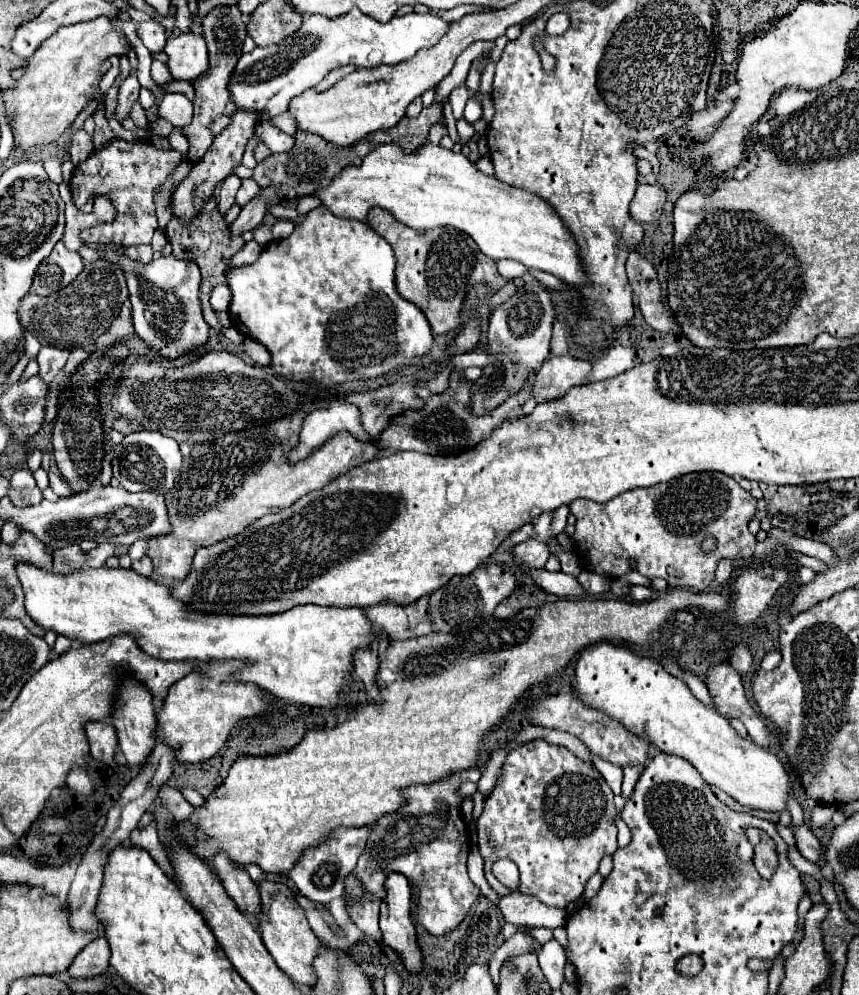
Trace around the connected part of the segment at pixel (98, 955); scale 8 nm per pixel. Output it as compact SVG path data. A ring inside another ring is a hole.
M98 933L98 937L76 955L72 965L68 967L68 975L72 979L90 979L104 975L108 965L110 965L110 947L104 933Z

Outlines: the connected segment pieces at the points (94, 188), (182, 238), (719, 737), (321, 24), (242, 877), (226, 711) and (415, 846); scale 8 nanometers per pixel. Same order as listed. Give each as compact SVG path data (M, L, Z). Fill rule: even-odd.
M114 139L110 145L104 149L92 151L92 155L80 163L70 181L70 191L74 197L74 205L84 211L92 213L94 209L94 199L96 197L108 197L114 203L116 215L112 223L102 223L90 229L84 229L80 237L86 243L94 245L142 245L150 243L154 231L158 229L158 219L156 219L156 203L154 203L154 193L158 187L162 187L174 169L186 161L188 157L180 151L160 151L156 149L150 141L140 141L140 143L126 143L122 139Z
M212 197L212 201L206 203L204 207L204 213L194 217L190 223L180 223L176 217L172 217L172 221L168 223L166 227L166 237L172 245L172 255L178 257L178 259L190 259L190 261L196 261L196 265L200 267L202 271L202 283L200 283L200 301L202 301L202 309L204 309L204 319L206 323L220 331L222 325L218 321L218 315L216 311L210 307L210 293L216 285L226 285L226 275L230 271L228 267L228 261L232 255L236 255L242 247L244 247L244 239L238 235L238 237L230 237L230 227L224 223L224 215L218 213L218 207L216 207L216 199Z
M612 643L586 647L576 661L574 697L586 707L616 719L636 737L652 743L658 751L686 759L708 785L722 789L740 805L774 813L786 809L786 797L792 795L792 789L790 777L778 757L754 745L754 741L742 739L732 729L730 721L718 717L712 707L700 703L680 679L664 671L658 659L636 655Z
M352 9L350 13L346 13L334 21L330 21L326 17L306 17L302 27L298 29L298 33L294 33L294 37L288 37L286 41L282 41L282 45L264 47L264 49L256 47L252 53L244 53L238 59L238 63L232 71L230 83L228 83L230 97L238 109L258 111L258 113L266 113L268 117L276 117L288 109L288 103L292 97L302 95L304 91L318 85L320 79L324 79L332 69L338 69L348 63L356 65L356 67L396 65L400 61L414 57L414 53L418 49L432 47L442 37L442 33L448 29L448 25L450 23L440 19L436 13L426 13L426 15L410 13L404 17L392 17L388 23L378 23L372 17L366 17L360 9Z
M218 853L212 859L212 865L216 867L218 877L222 879L222 885L226 889L226 893L230 895L230 899L238 905L238 909L242 909L242 913L246 913L250 919L254 919L256 913L260 913L260 909L262 909L262 901L260 901L258 887L252 883L246 869L232 865L232 861L228 861L228 857L224 853Z
M212 661L200 673L192 671L168 689L168 695L156 713L154 735L156 741L166 743L174 751L178 763L208 761L220 751L230 729L238 721L254 717L266 709L268 699L264 697L264 691L256 685L230 681L230 673L234 673L238 665L242 665L242 661Z
M452 773L448 779L436 783L402 789L400 793L406 803L402 809L388 813L374 823L366 849L352 871L358 883L362 883L374 899L386 897L384 881L390 873L402 873L418 895L416 923L430 935L446 935L454 931L480 895L480 889L470 881L466 871L470 843L468 827L460 811L460 805L466 799L460 795L462 783L460 773Z

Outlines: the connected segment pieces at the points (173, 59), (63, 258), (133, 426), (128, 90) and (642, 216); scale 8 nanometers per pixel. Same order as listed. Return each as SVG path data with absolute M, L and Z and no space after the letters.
M172 35L168 37L164 53L168 55L166 67L174 81L194 81L198 75L206 71L208 49L202 35Z
M58 241L50 257L46 257L46 261L42 261L42 265L38 267L38 273L34 275L32 291L40 297L54 295L58 293L58 289L72 283L82 271L82 267L84 267L82 257L74 251L68 251L64 243Z
M125 418L117 420L114 423L113 428L114 430L121 432L123 435L128 435L128 433L143 430L142 424Z
M130 75L118 89L118 107L116 107L116 119L118 123L124 123L124 119L130 117L130 109L132 105L138 101L138 91L140 91L140 83L134 75Z
M638 185L636 195L630 203L630 215L638 223L654 223L662 215L666 203L666 189L662 185Z

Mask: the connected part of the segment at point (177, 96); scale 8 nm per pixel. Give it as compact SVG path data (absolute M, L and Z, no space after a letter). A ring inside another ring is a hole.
M168 93L158 105L158 113L174 127L186 127L193 119L193 102L182 93Z

